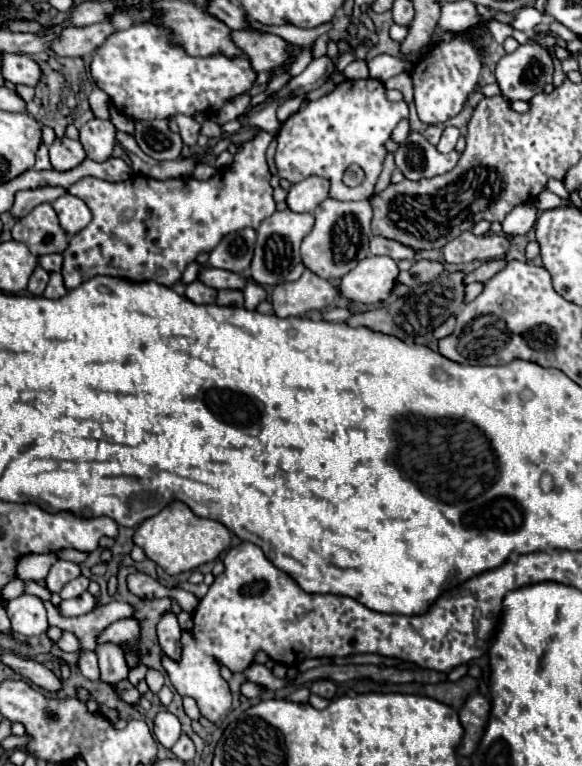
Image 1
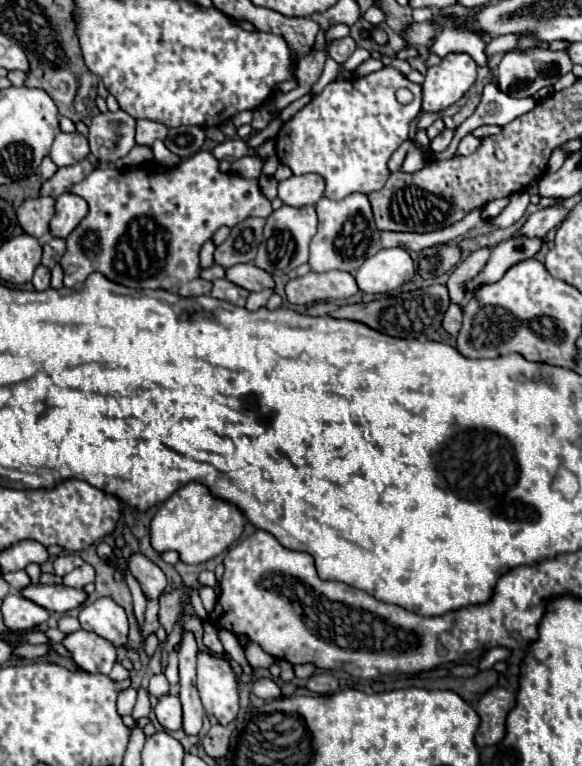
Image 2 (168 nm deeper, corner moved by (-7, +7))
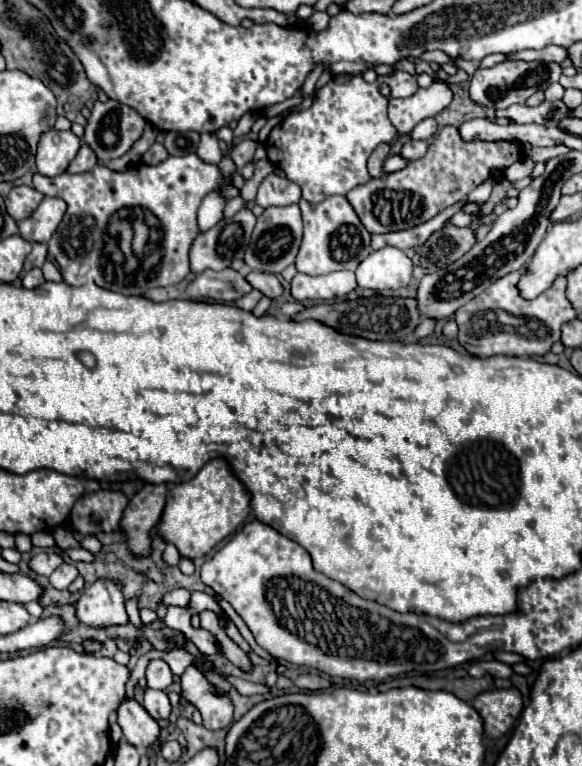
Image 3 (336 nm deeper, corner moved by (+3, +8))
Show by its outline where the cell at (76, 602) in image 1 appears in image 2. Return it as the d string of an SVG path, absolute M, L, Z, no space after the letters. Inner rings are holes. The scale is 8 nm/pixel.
M31 583L23 587L19 593L25 599L55 613L65 613L69 609L75 609L87 599L83 589L71 589L65 585L33 585Z

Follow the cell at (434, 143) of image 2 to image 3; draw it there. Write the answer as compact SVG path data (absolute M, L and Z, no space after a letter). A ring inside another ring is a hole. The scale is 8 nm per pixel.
M409 140L403 146L401 156L407 158L407 160L417 160L417 158L423 158L427 154L427 148L429 148L429 142L427 140Z

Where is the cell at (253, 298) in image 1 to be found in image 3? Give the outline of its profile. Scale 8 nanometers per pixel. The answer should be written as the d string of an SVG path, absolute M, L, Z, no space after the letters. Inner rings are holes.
M251 290L251 292L245 294L243 298L239 298L239 300L235 302L235 306L243 308L243 310L253 310L255 304L261 300L261 296L263 296L263 294L259 294L259 290Z

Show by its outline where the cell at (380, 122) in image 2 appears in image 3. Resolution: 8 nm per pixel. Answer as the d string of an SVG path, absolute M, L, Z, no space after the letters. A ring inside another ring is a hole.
M395 70L389 76L377 76L373 84L361 76L353 76L347 82L331 80L317 92L317 100L311 108L291 112L279 126L275 126L265 140L267 158L281 168L285 176L297 182L303 190L303 198L309 202L321 202L333 194L347 194L351 188L371 180L367 160L381 142L393 142L397 130L387 118L387 98L381 96L379 84L387 82L391 96L407 98L417 92L417 82L411 74Z

